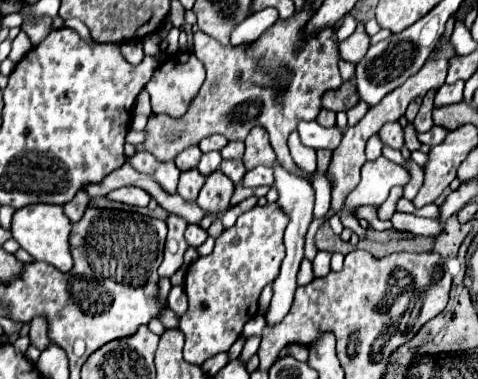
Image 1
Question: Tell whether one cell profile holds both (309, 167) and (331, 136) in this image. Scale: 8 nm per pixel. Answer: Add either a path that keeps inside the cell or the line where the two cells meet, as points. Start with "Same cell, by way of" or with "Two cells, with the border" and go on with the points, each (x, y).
Two cells, with the border (297, 130), (298, 135), (300, 136), (300, 141), (306, 147), (316, 150)

